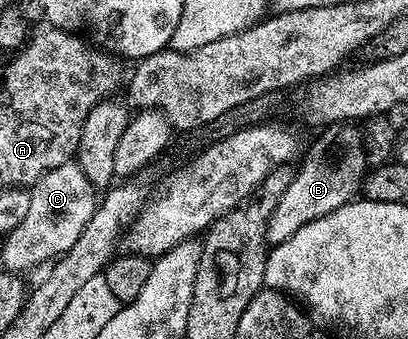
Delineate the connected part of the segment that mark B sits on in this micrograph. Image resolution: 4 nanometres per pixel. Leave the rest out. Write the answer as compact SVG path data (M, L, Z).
M344 125L336 132L336 147L344 150L332 164L327 162L329 152L312 147L303 156L304 161L293 174L286 192L279 198L268 218L267 242L275 245L292 237L302 226L310 221L332 213L342 205L353 202L361 194L364 177L369 170L368 158L364 152L364 137L356 125Z

